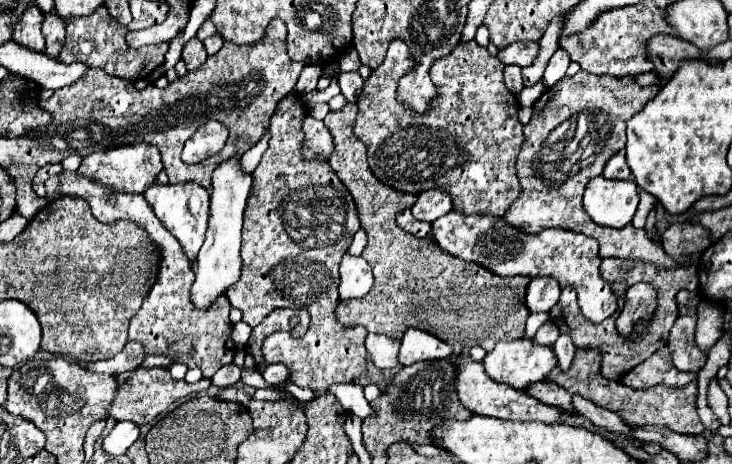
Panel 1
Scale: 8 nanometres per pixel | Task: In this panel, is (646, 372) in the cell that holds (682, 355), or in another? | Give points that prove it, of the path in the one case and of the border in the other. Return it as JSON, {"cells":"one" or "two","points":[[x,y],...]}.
{"cells":"two","points":[[667,344],[667,347],[669,347],[672,353],[673,365],[675,365],[675,367],[679,369],[679,371],[690,371],[697,373]]}

